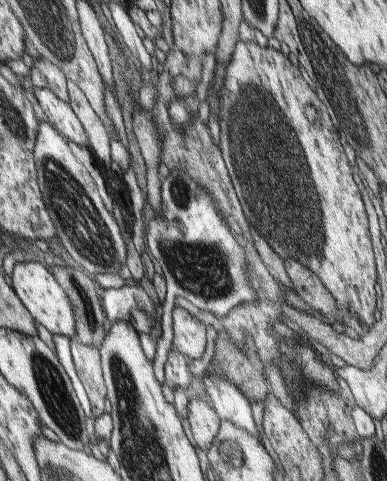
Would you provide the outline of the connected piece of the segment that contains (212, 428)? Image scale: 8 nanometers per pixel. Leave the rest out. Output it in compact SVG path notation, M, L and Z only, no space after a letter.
M196 397L187 403L187 422L193 436L193 444L201 450L207 450L211 440L219 430L220 420L211 410L210 403L203 397Z

